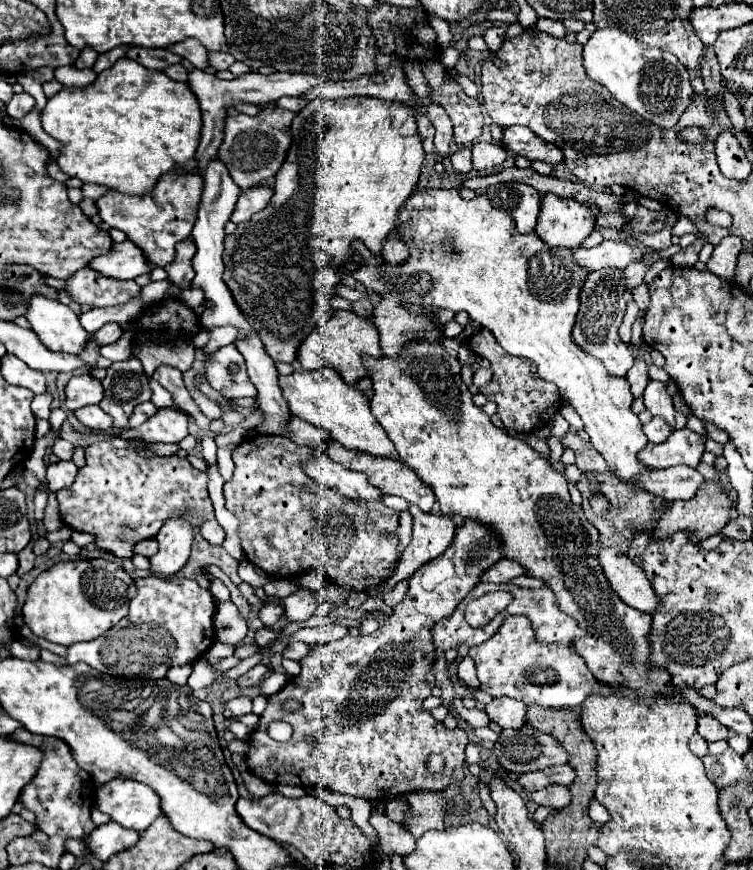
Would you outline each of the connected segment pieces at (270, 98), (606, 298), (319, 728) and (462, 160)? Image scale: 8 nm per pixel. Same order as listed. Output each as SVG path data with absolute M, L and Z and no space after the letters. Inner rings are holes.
M192 68L188 72L188 84L192 88L192 92L196 94L200 108L202 108L202 138L200 138L200 146L198 146L198 170L202 166L206 166L206 162L210 162L210 158L214 158L218 154L218 146L222 144L222 136L224 136L224 120L228 116L228 108L234 108L238 104L270 104L276 102L282 96L302 96L306 90L314 88L320 80L312 74L290 74L290 72L274 72L270 76L262 76L258 72L250 72L244 76L238 76L234 80L220 80L204 70Z
M622 270L592 272L580 294L580 310L578 310L578 318L576 318L574 332L572 332L574 342L584 352L598 358L606 366L610 376L618 376L618 378L626 378L626 372L630 370L630 366L634 362L630 348L618 336L618 328L620 328L624 312L626 312L626 300L622 298L622 294L624 294Z
M464 522L464 526L460 526L456 530L456 536L454 536L454 542L448 546L448 550L434 558L434 562L428 562L426 566L422 566L420 570L414 572L414 576L410 576L408 580L408 592L404 596L404 600L394 606L394 614L390 618L386 618L386 622L382 622L382 626L372 634L372 636L344 636L340 640L334 640L334 642L328 642L328 644L322 644L322 646L314 646L310 650L310 654L306 658L300 660L302 664L302 672L294 678L294 688L282 688L280 692L272 694L268 698L268 706L266 710L262 712L260 716L260 722L256 726L256 730L250 734L250 750L246 754L246 764L252 764L250 766L250 772L258 778L262 778L264 782L270 782L270 784L296 784L296 786L304 786L304 788L314 788L314 786L320 786L320 788L328 788L332 792L338 792L338 794L348 794L348 796L358 796L358 798L366 798L370 802L376 802L376 800L386 800L386 798L394 798L394 796L400 796L400 794L406 794L406 792L414 792L414 790L444 790L446 786L454 784L454 782L460 782L466 774L466 758L464 758L464 748L468 744L468 734L460 728L454 728L454 730L448 730L440 720L436 720L428 710L422 708L422 702L424 698L428 698L432 694L432 688L436 684L436 678L434 678L434 640L432 640L432 626L434 622L440 622L442 618L450 616L454 612L454 608L464 600L464 596L480 582L480 576L482 572L492 566L494 562L498 562L502 558L502 550L498 550L498 542L494 542L494 534L490 534L490 530L482 530L482 526L474 526L474 522ZM286 694L294 694L296 700L300 700L304 706L302 710L298 712L286 712L282 708L282 700L286 700ZM272 720L286 720L292 724L294 728L294 734L288 742L274 742L268 732L266 732L266 726L268 722ZM310 736L316 736L318 738L318 744L308 744L308 738ZM432 754L440 754L444 758L444 768L442 772L430 772L426 768L426 762Z
M470 146L458 148L458 150L450 156L450 162L452 162L454 170L468 174L468 172L472 170L472 150L470 150Z

